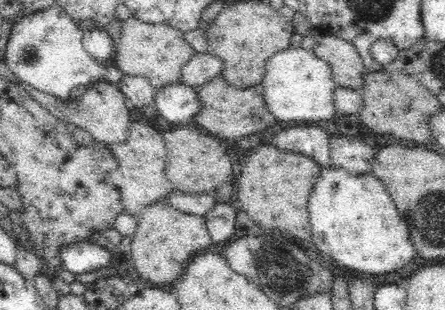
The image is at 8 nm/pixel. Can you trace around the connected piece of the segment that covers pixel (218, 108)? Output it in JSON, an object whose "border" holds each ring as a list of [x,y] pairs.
{"border":[[[219,74],[195,89],[198,94],[200,107],[189,124],[197,125],[201,130],[210,133],[218,139],[225,138],[225,140],[235,141],[243,136],[254,135],[256,132],[263,130],[263,128],[269,128],[271,124],[276,126],[276,118],[266,107],[260,84],[243,89],[233,88]]]}

